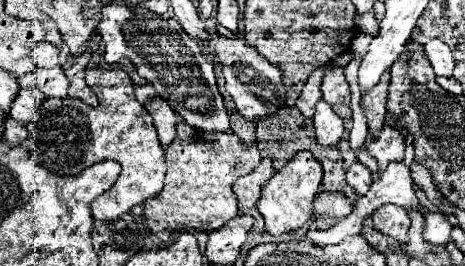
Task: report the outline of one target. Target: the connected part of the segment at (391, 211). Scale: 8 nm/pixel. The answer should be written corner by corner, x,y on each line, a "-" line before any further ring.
380,206
374,214
374,228
386,236
392,236
398,240
398,244
408,244
408,228
410,228
410,216
400,206

